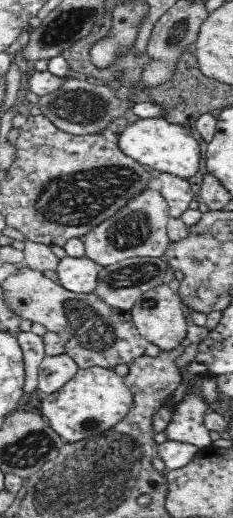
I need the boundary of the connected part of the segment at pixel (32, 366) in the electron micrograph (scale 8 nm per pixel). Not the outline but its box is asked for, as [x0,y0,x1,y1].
[16,332,45,395]

